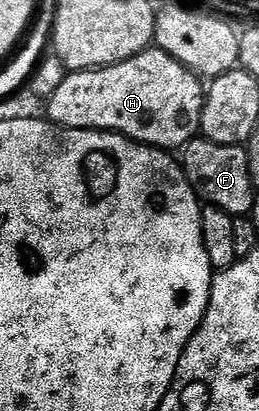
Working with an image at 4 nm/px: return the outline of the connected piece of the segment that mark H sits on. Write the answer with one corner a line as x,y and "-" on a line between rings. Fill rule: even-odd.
147,48
115,66
67,73
60,88
52,92
52,100
46,106
45,117
69,130
109,130
124,134
144,146
156,146
167,152
174,152
191,142
199,133
203,97
203,79
172,56
168,56
168,52

